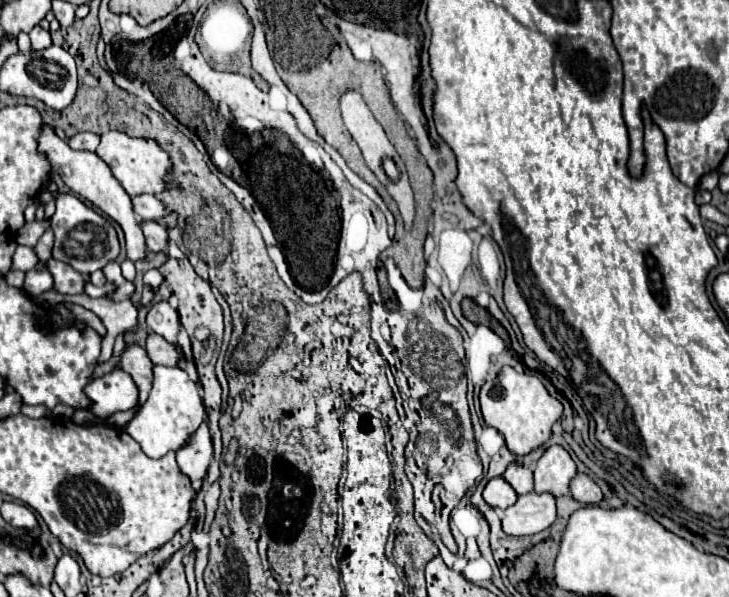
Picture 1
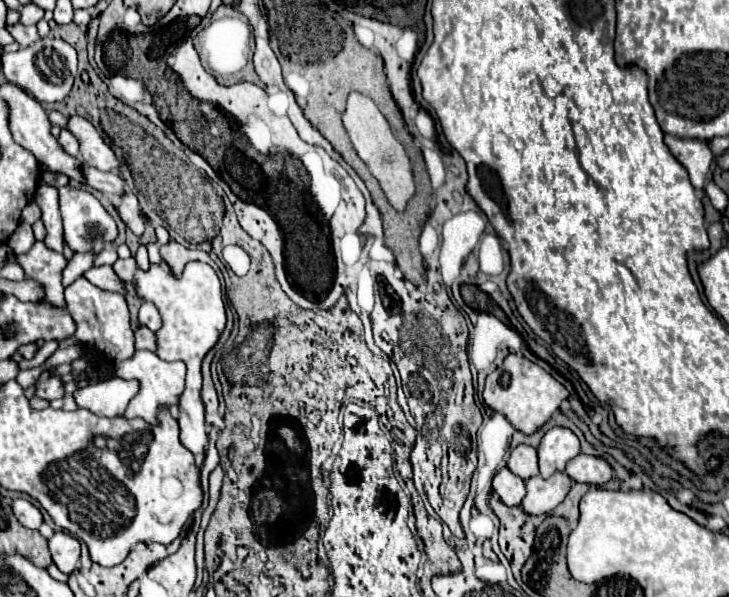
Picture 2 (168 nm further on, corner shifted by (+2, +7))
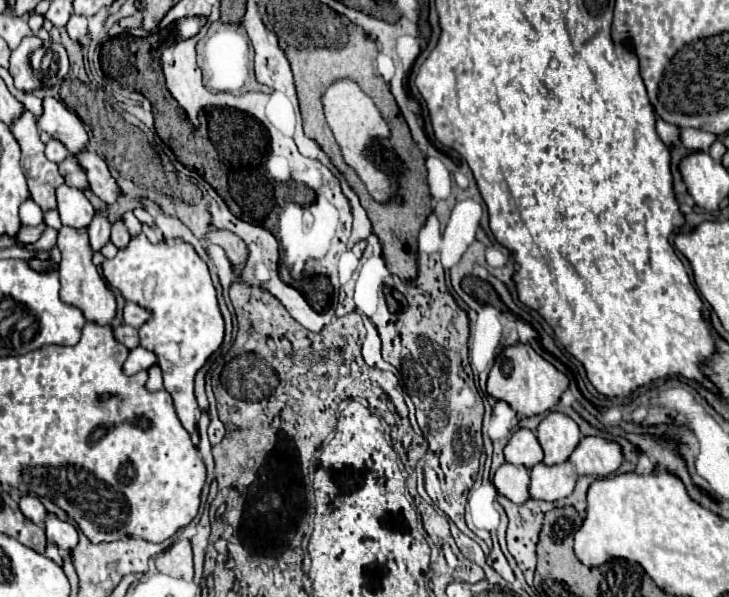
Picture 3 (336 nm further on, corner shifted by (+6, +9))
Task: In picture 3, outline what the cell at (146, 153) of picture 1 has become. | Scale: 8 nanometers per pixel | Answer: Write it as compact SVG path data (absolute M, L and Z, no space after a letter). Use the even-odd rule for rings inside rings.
M44 97L42 107L44 111L36 121L40 131L46 131L50 137L58 139L70 153L88 147L88 135L82 121L76 113L70 113L60 99Z

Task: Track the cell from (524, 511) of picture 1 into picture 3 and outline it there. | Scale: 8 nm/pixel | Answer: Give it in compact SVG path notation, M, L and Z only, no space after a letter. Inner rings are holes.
M570 461L558 465L538 463L530 469L530 497L542 501L558 501L568 497L576 485L576 471Z

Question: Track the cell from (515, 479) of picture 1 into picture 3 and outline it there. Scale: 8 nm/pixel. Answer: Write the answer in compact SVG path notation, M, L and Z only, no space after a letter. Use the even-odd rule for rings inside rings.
M524 427L518 429L510 437L508 445L504 447L504 455L506 455L508 463L524 465L528 469L544 459L544 453L542 453L542 447L540 447L536 433L530 429L524 429Z

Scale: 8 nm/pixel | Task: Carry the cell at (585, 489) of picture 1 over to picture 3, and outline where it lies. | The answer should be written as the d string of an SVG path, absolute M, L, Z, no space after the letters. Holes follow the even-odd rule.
M582 437L570 455L578 475L610 475L624 461L622 447L604 437Z

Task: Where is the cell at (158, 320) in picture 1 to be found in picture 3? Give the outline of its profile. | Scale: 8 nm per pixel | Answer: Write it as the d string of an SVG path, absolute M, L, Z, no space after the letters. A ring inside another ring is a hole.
M126 303L124 305L124 313L122 313L122 319L126 325L132 325L132 327L140 327L146 319L150 317L150 313L142 307L138 307L136 303Z

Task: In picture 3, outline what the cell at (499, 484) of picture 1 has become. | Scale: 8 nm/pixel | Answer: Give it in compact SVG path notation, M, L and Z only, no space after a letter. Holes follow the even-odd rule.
M504 463L494 475L494 487L498 489L498 493L514 503L526 503L530 499L528 485L530 485L530 473L522 465L516 467L512 463Z

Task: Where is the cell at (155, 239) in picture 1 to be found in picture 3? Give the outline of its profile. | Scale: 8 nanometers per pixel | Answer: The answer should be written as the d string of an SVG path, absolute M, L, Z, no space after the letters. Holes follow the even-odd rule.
M88 149L74 153L74 157L76 157L78 165L86 171L92 193L98 195L104 203L114 203L120 193L120 187L116 185L114 177L110 175L104 159L100 159L94 151L88 151Z

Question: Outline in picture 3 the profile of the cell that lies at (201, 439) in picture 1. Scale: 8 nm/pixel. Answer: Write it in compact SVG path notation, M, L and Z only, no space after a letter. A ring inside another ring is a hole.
M140 233L130 237L130 243L114 259L102 263L102 273L108 285L118 289L126 301L150 311L150 319L138 327L140 345L158 357L164 389L172 395L178 419L186 431L194 431L198 413L194 377L224 339L224 321L206 263L184 239L154 245Z

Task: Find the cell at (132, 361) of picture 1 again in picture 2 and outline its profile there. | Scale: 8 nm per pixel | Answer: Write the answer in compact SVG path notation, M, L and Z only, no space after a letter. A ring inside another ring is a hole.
M78 277L74 285L64 289L64 297L68 303L68 313L72 315L76 323L76 331L70 339L66 339L66 345L72 345L72 341L80 341L88 345L90 349L96 347L96 351L104 353L110 361L122 363L134 355L134 331L130 329L128 321L128 305L126 299L120 293L110 293L94 287L90 281L84 277Z

